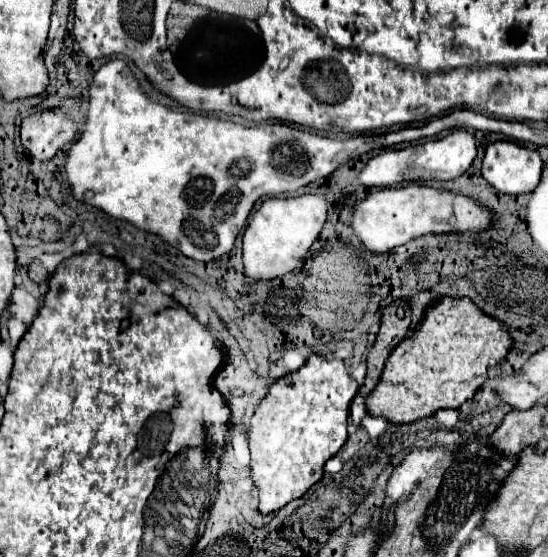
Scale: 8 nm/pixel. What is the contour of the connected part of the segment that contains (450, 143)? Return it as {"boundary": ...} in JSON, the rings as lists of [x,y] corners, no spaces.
{"boundary":[[[459,129],[441,139],[427,141],[423,145],[405,147],[401,151],[399,149],[385,151],[385,153],[369,159],[367,165],[359,171],[357,179],[363,187],[391,187],[391,185],[405,183],[405,181],[411,183],[411,181],[427,181],[427,179],[449,181],[449,179],[457,179],[459,175],[463,175],[471,167],[475,155],[477,155],[477,149],[475,149],[473,135]]]}

